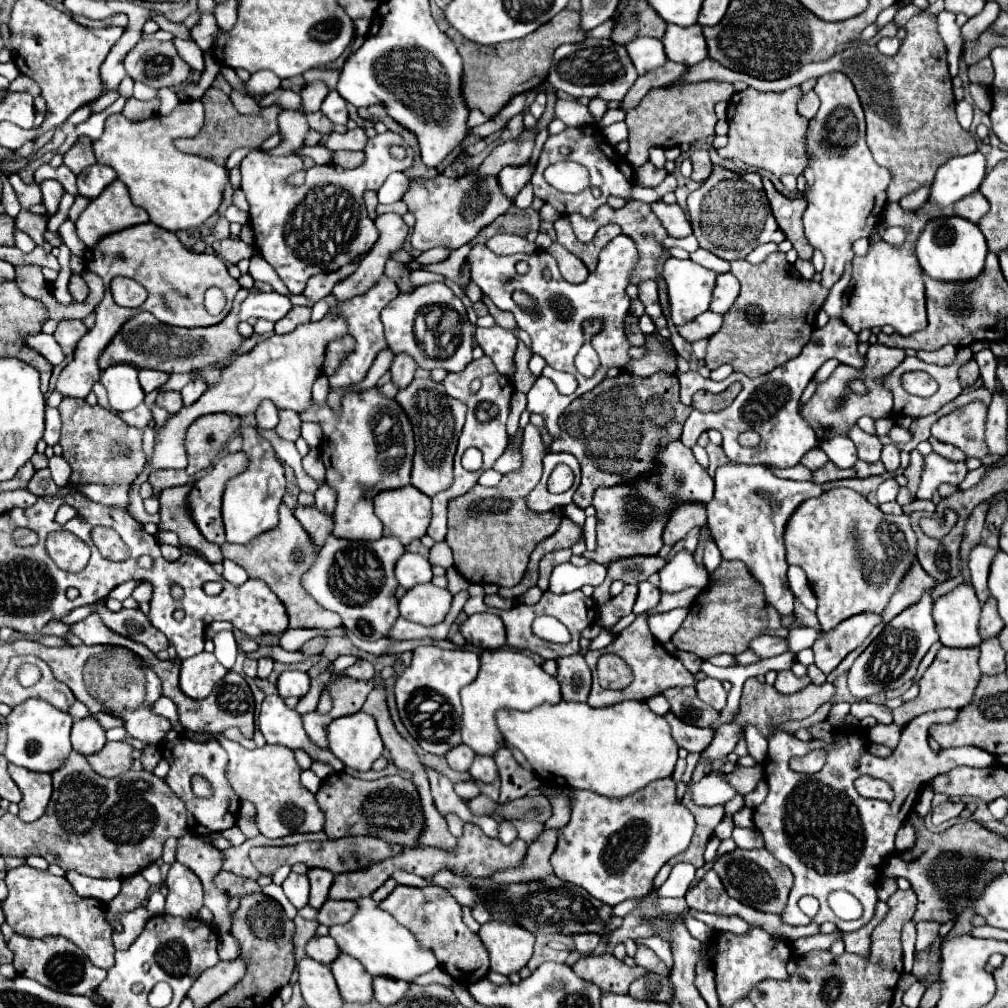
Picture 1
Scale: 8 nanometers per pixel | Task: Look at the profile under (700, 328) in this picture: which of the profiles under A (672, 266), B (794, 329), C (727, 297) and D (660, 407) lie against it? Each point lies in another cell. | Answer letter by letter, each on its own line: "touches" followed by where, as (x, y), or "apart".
A: touches (693, 318)
B: touches (718, 329)
C: touches (715, 312)
D: apart

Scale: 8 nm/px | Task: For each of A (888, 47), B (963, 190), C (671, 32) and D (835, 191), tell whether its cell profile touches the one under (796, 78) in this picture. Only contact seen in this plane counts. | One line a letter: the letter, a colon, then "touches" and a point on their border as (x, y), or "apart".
A: touches (885, 54)
B: touches (950, 158)
C: touches (697, 62)
D: touches (865, 127)

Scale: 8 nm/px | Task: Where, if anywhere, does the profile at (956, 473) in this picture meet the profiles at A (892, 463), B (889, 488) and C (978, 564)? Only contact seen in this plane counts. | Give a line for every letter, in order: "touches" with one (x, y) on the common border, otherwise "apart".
A: apart
B: apart
C: apart

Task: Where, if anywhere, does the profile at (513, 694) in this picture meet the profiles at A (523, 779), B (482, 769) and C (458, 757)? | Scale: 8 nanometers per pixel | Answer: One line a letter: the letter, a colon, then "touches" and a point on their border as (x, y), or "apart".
A: touches (498, 748)
B: touches (484, 754)
C: touches (469, 747)

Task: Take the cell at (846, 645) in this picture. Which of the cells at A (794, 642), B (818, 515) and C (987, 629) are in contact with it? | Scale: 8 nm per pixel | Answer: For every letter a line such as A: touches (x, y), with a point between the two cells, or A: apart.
A: touches (815, 640)
B: touches (849, 618)
C: apart

